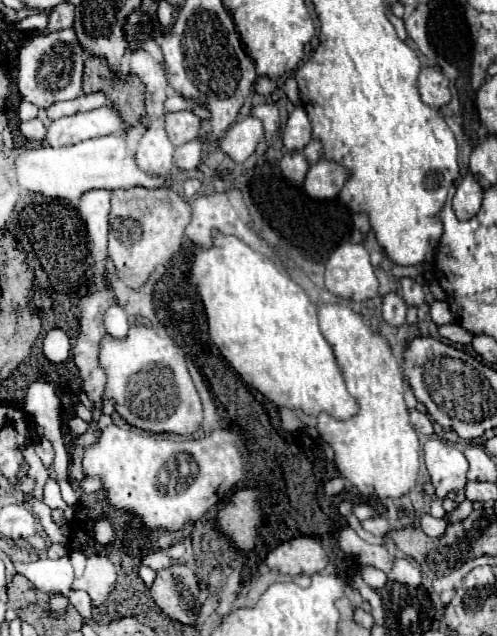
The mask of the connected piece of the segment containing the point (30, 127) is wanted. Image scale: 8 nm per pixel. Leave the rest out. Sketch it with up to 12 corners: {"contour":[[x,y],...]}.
{"contour":[[36,117],[20,123],[20,133],[28,139],[44,139],[46,127]]}

